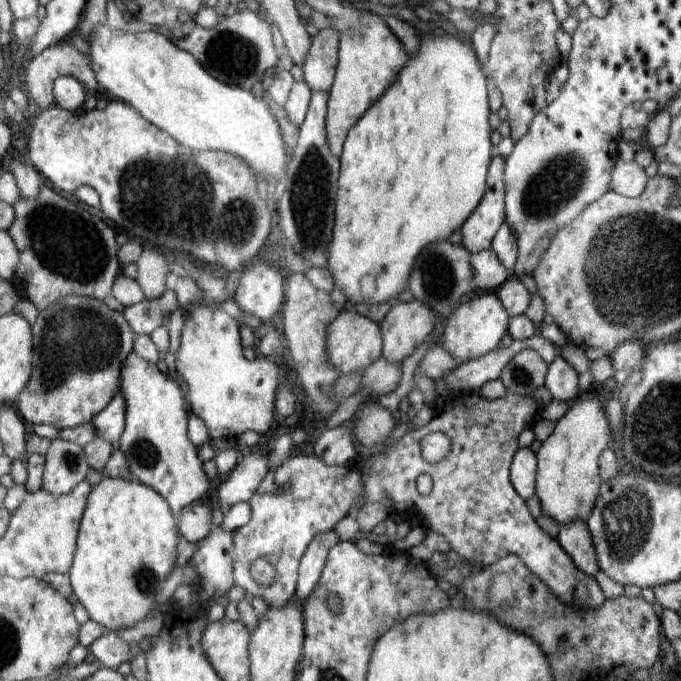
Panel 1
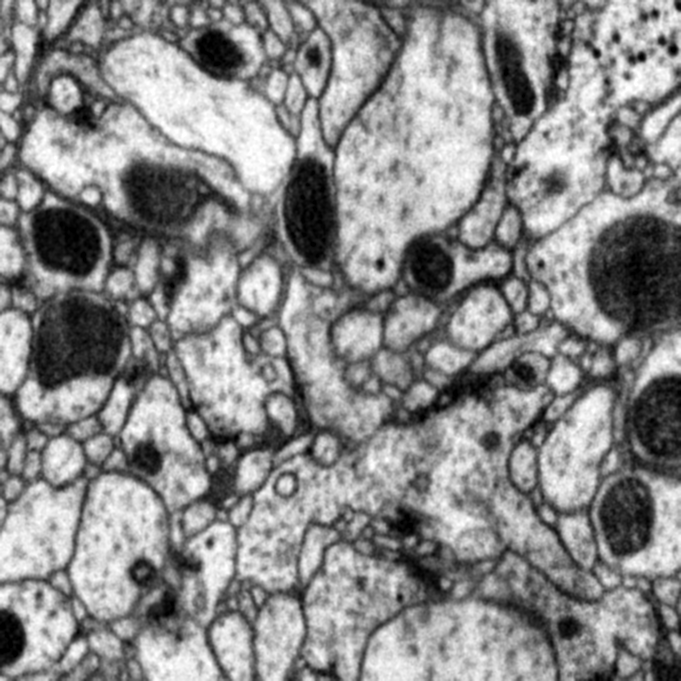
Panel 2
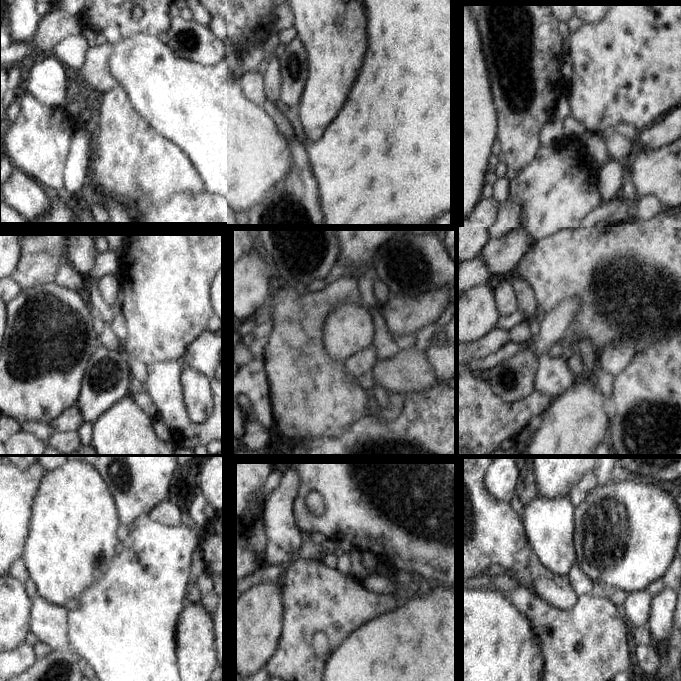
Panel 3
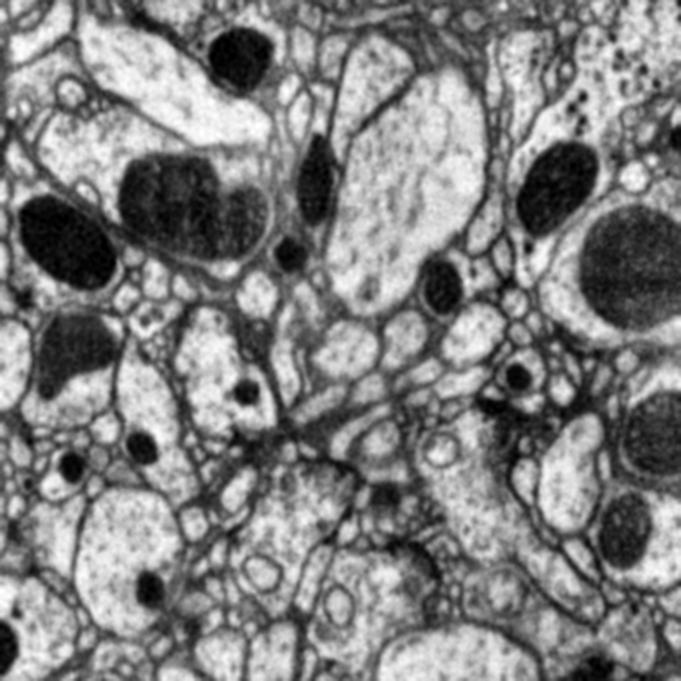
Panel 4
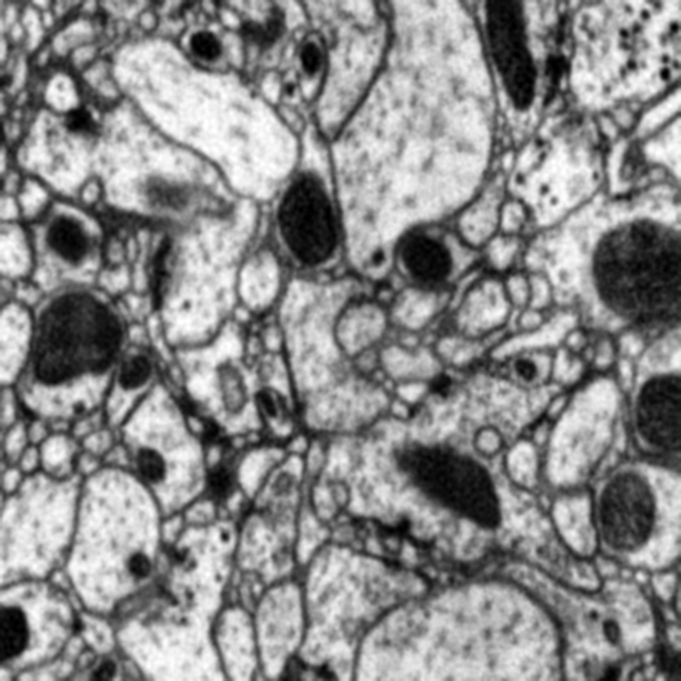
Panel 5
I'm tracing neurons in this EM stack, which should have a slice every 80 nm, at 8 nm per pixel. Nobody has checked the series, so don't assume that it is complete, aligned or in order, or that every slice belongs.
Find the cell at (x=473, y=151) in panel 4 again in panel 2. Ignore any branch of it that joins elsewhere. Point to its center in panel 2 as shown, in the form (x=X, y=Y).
(x=417, y=159)

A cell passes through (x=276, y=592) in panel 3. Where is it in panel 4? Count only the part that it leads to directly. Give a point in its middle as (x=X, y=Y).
(x=272, y=661)

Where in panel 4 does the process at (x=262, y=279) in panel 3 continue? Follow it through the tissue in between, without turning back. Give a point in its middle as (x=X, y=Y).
(x=256, y=298)

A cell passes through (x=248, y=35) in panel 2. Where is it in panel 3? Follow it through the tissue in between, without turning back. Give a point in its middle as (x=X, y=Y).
(x=191, y=40)

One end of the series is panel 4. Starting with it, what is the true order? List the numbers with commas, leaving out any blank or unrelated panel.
4, 1, 2, 5, 3

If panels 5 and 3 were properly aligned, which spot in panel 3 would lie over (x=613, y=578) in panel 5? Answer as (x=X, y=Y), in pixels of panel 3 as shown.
(x=589, y=603)

